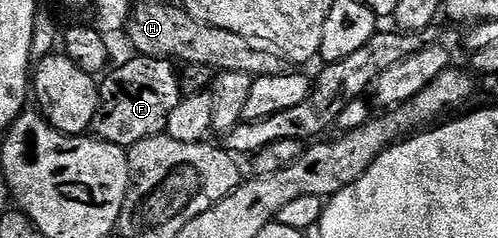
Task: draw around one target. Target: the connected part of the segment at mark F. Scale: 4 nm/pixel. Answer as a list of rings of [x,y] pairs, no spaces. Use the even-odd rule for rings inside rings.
[[[132,56],[117,70],[109,69],[103,75],[99,88],[100,103],[92,121],[91,133],[104,142],[125,148],[165,133],[170,112],[178,108],[182,97],[177,67],[166,58]]]

